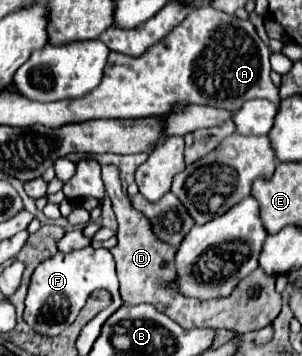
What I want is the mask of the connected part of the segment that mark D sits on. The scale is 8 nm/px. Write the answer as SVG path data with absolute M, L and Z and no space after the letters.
M102 166L102 180L106 186L106 192L110 194L114 214L118 218L118 246L114 246L110 252L116 260L116 272L120 280L120 296L124 304L152 304L156 310L170 316L174 322L178 322L182 328L222 328L236 334L246 334L252 330L260 330L274 322L274 318L280 314L282 308L282 294L276 292L274 284L276 278L268 276L264 270L256 268L252 274L248 274L240 284L234 288L232 296L220 298L220 300L192 300L184 296L182 292L172 290L172 280L176 280L176 248L170 244L160 242L158 236L154 236L150 220L144 218L140 212L136 212L130 204L130 198L120 188L118 168L114 166Z

